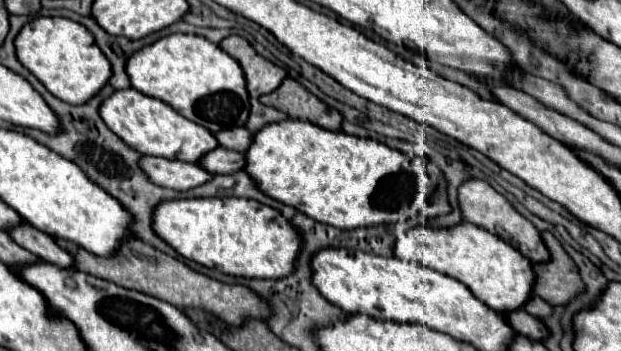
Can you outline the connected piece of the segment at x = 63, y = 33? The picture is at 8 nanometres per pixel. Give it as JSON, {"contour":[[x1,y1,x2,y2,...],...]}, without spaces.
{"contour":[[40,16,28,22,16,38,20,62,56,96,70,104,88,102,106,86,112,76,112,66,94,42,86,26,60,16]]}

